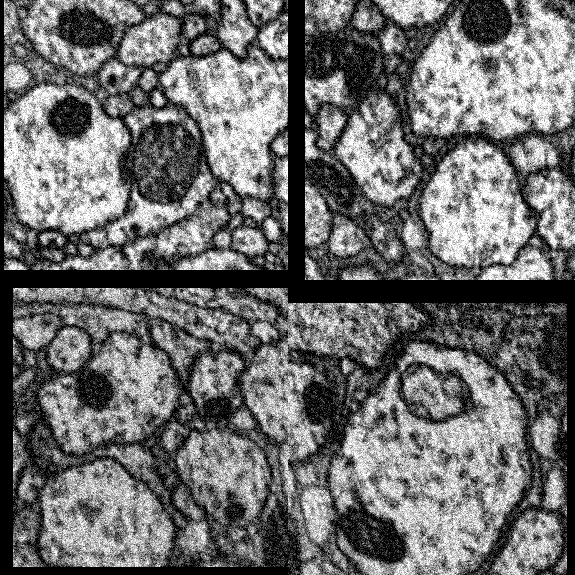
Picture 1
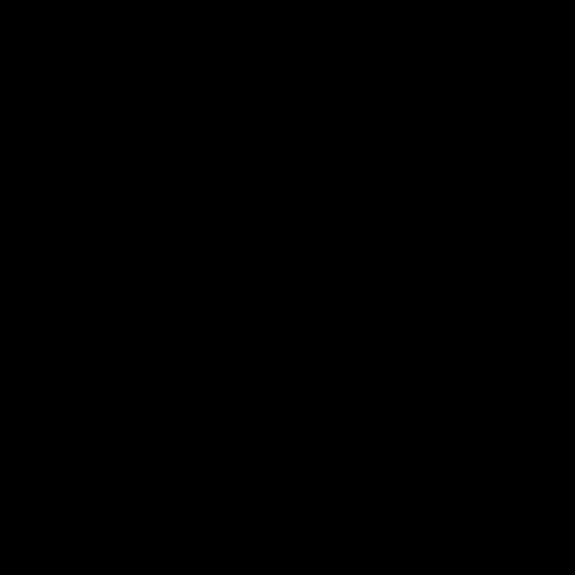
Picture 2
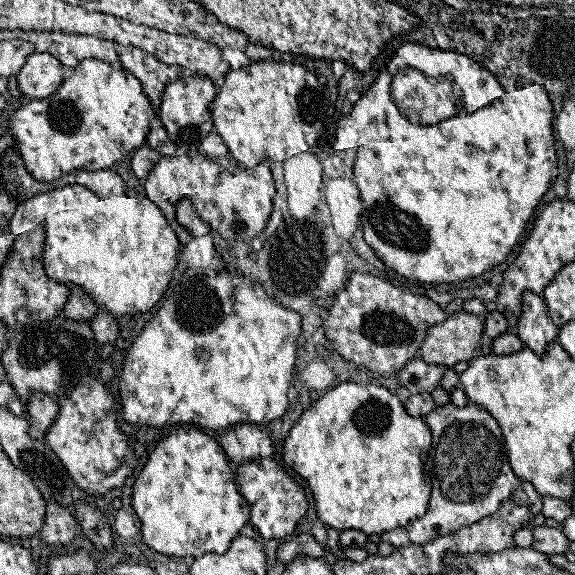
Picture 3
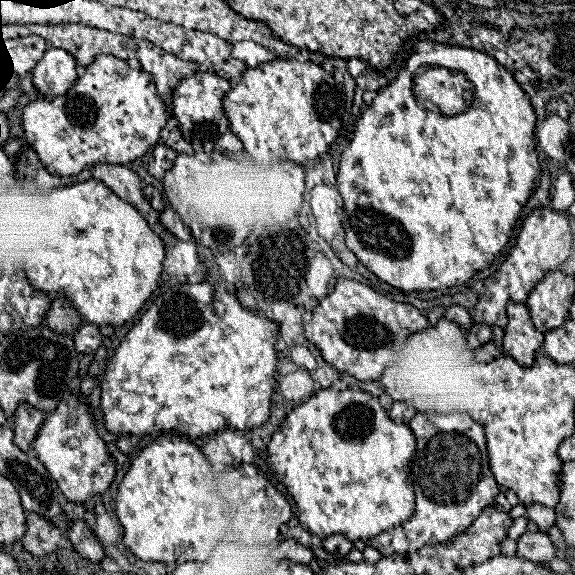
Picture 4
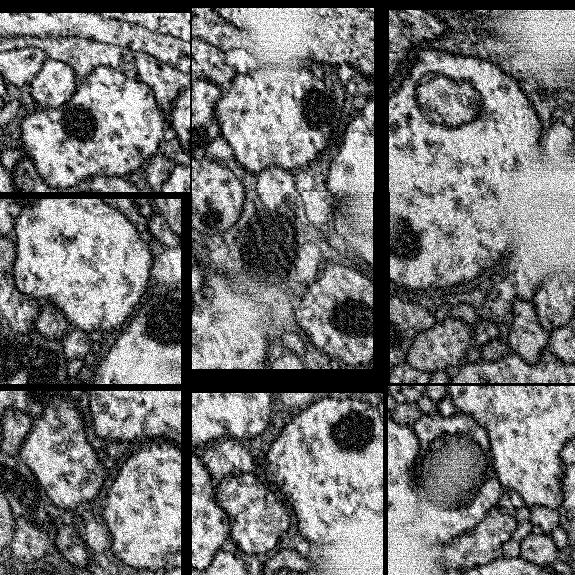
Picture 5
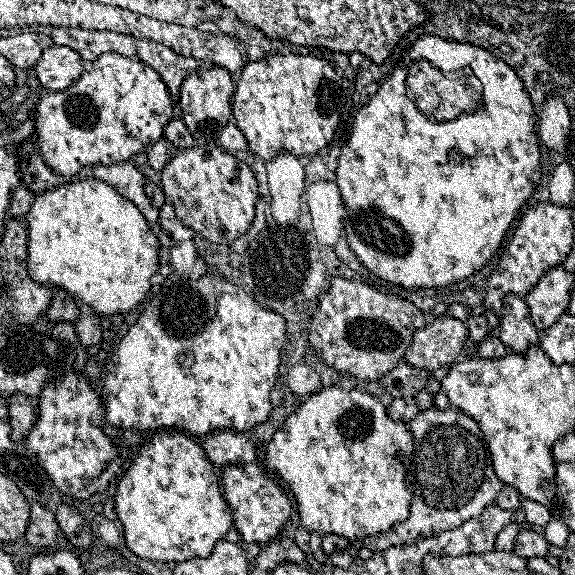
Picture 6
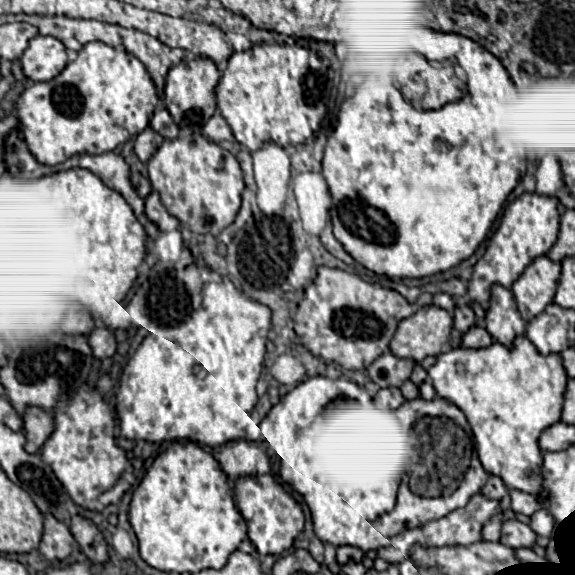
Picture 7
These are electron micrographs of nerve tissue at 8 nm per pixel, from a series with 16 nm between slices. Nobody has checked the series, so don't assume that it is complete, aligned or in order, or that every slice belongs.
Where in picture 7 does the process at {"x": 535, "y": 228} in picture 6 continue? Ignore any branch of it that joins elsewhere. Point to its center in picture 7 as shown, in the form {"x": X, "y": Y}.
{"x": 530, "y": 226}

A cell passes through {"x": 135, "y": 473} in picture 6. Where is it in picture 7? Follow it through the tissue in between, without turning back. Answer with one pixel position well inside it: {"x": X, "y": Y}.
{"x": 184, "y": 513}

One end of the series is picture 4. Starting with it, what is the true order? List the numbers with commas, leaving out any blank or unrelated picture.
4, 5, 1, 3, 7, 6

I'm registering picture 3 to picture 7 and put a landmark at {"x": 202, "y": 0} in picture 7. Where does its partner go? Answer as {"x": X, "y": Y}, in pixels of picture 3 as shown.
{"x": 199, "y": 16}

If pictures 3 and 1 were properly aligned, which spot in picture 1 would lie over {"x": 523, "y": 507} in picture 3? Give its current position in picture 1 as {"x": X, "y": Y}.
{"x": 222, "y": 208}

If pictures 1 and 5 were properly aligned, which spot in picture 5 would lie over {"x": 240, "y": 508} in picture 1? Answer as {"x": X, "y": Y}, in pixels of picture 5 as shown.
{"x": 216, "y": 214}

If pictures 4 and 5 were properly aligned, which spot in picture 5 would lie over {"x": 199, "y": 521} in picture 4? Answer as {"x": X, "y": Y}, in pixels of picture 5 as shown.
{"x": 198, "y": 530}

